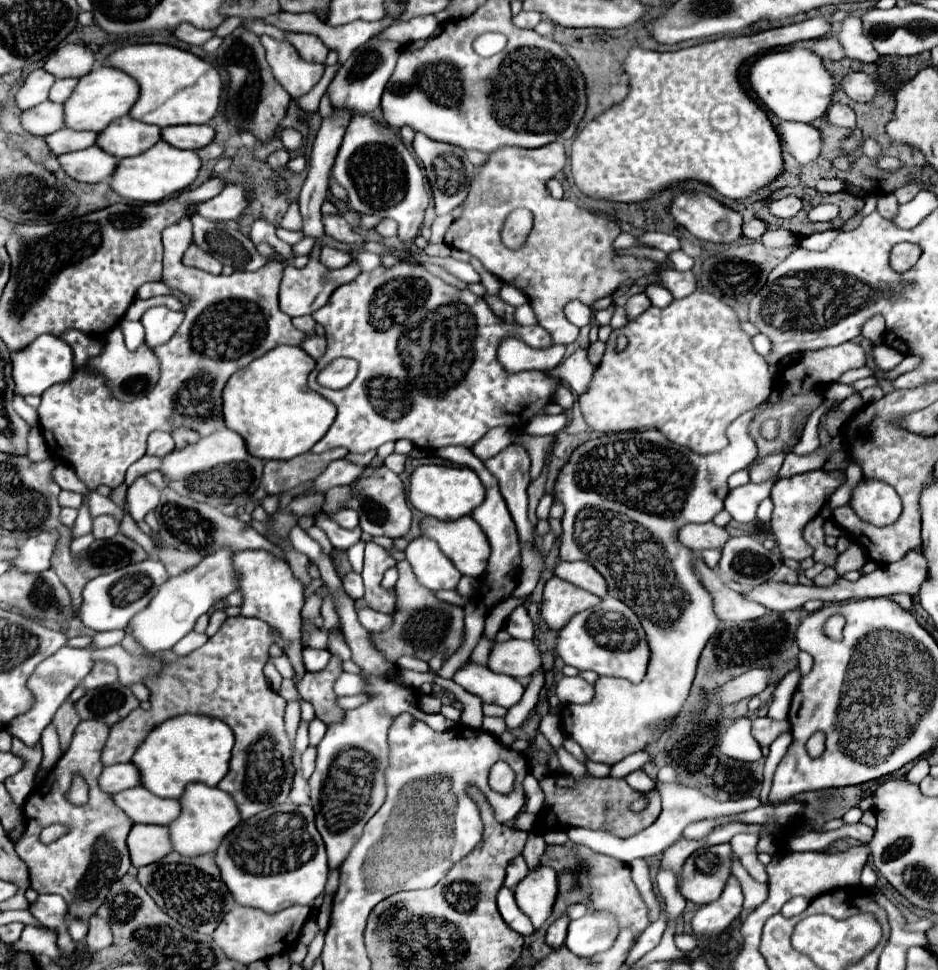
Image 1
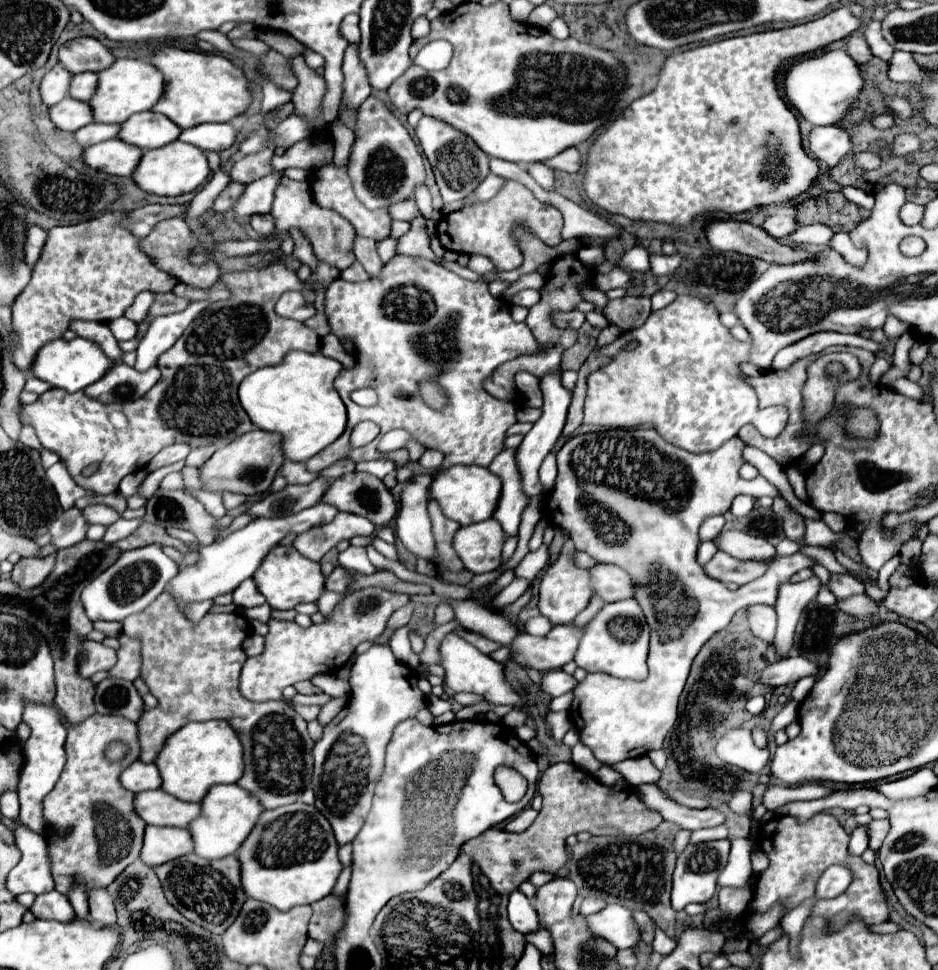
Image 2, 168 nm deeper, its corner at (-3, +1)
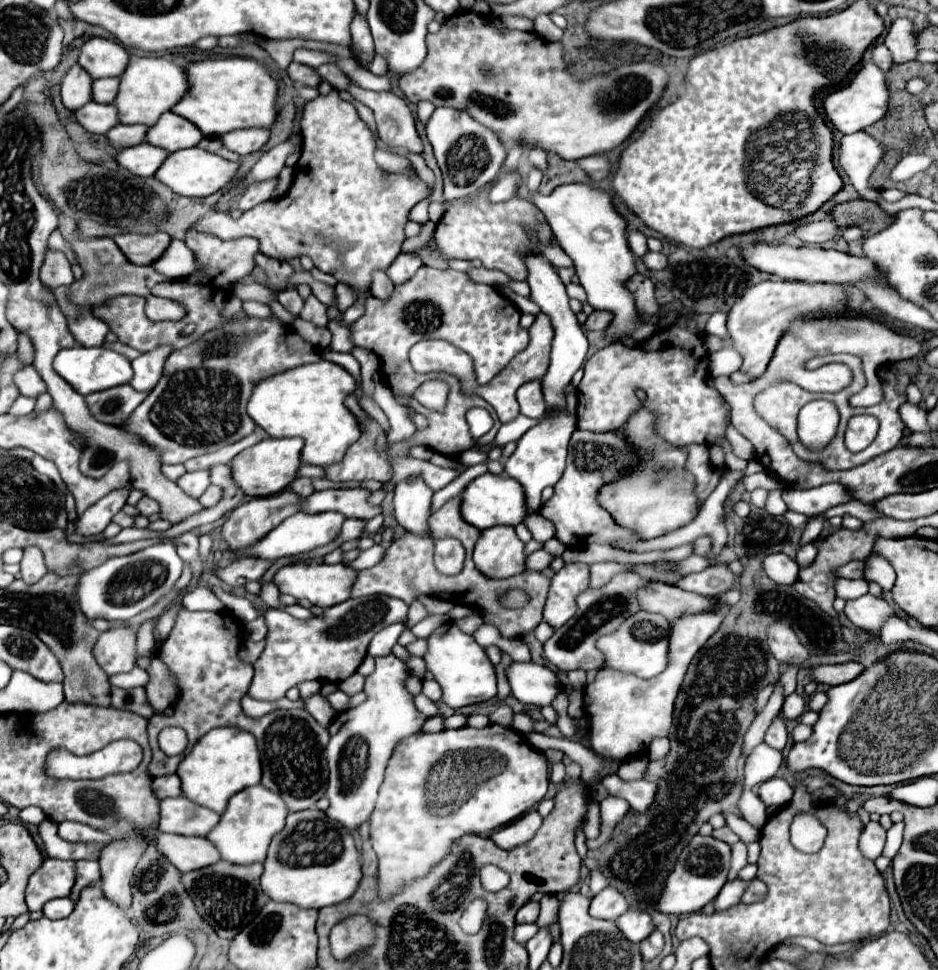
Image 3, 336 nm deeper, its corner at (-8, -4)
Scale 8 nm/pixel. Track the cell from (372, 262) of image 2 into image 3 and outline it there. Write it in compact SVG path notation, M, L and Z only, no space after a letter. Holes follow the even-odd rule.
M375 271L373 273L373 285L371 285L371 295L377 299L389 299L393 293L393 283L385 275L385 271Z

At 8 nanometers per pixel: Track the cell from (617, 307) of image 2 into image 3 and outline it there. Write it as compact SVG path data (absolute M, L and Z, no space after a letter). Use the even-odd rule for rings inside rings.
M593 311L587 317L587 321L585 321L585 329L589 329L589 331L603 331L609 325L611 319L613 319L613 315L607 313L607 311Z

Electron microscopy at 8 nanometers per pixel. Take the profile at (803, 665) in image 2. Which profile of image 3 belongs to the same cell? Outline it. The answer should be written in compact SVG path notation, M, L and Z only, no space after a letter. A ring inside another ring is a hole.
M857 661L843 663L843 665L819 665L813 667L811 673L817 683L827 683L827 685L841 685L847 681L853 681L857 673L861 673L865 667Z

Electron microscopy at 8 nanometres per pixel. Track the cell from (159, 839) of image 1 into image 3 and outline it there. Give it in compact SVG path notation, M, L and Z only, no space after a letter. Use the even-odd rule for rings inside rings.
M161 833L157 837L157 849L181 871L189 873L193 869L203 869L221 861L217 847L205 837L185 837Z

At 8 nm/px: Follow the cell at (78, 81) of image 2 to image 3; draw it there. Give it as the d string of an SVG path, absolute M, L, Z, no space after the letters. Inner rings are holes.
M119 77L97 79L93 83L93 99L97 103L113 103L117 97L117 89L119 89Z

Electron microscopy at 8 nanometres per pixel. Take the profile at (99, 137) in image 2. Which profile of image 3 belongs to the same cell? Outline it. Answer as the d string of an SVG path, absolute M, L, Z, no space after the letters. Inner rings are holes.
M117 125L113 131L107 133L107 139L117 149L125 149L125 147L133 147L137 143L143 143L147 131L149 131L147 125Z

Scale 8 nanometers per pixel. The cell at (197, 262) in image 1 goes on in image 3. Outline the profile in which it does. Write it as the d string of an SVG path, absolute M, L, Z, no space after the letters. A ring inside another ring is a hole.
M157 231L151 235L137 235L137 233L123 233L113 237L113 241L121 247L125 257L133 261L133 265L151 265L171 243L171 235L165 231Z

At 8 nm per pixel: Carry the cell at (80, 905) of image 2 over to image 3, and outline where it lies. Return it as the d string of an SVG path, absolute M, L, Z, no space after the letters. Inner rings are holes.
M77 861L77 881L75 881L75 887L73 887L73 891L71 891L71 899L77 901L79 891L81 891L83 887L87 887L89 883L97 881L97 877L101 877L101 875L99 875L99 865L97 865L97 861Z

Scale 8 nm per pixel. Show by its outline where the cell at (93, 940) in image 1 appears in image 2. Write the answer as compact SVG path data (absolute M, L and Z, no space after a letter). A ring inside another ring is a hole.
M106 888L100 890L92 890L88 896L90 902L90 920L96 926L114 926L116 924L116 910L114 910L114 902L108 896Z

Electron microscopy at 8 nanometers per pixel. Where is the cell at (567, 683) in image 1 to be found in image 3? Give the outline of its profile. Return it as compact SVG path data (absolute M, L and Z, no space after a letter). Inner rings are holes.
M511 661L509 667L505 669L511 693L517 701L527 703L527 705L551 705L557 693L561 691L561 683L557 675L545 667L537 665L533 661L519 663Z

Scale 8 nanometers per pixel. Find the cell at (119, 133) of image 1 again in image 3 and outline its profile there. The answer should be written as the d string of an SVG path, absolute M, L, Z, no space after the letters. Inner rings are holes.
M171 111L163 113L161 119L147 133L147 143L163 147L169 153L195 147L201 139L203 135L197 129L197 125L193 125L191 121L185 121L185 117L175 115Z

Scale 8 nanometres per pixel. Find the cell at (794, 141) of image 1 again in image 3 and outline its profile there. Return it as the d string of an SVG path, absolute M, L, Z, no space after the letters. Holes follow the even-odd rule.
M865 131L845 135L841 141L841 155L839 155L841 171L849 175L853 187L863 199L877 199L881 195L881 191L871 187L869 177L883 159L885 151L887 151L885 145L879 139L867 135Z

